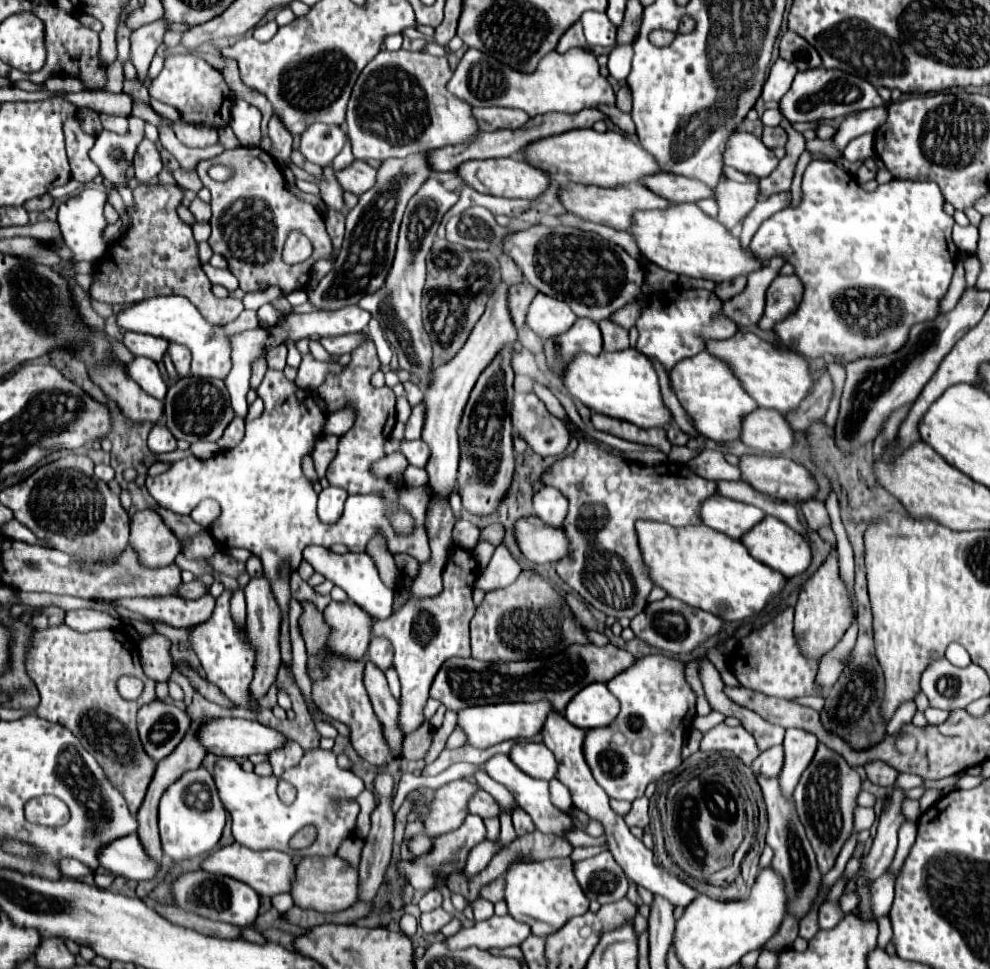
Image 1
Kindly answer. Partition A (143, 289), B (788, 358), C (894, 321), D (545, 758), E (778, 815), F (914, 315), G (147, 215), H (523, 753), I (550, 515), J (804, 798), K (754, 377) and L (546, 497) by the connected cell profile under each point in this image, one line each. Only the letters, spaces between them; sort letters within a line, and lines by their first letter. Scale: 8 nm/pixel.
A G
B K
C F
D H
E
I L
J

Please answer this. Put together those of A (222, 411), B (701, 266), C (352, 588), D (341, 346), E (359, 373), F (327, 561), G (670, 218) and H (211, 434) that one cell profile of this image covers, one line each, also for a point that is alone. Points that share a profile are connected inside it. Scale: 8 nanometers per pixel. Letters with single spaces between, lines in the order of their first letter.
A H
B G
C F
D
E

